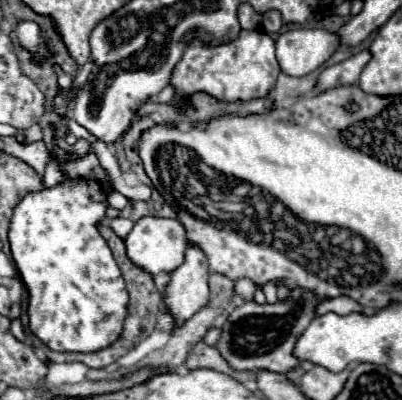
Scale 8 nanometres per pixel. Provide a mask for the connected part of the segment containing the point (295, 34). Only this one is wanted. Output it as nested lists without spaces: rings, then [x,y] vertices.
[[[299,28],[279,34],[275,40],[281,72],[287,76],[305,76],[317,70],[336,51],[339,42],[335,33],[321,28]]]

